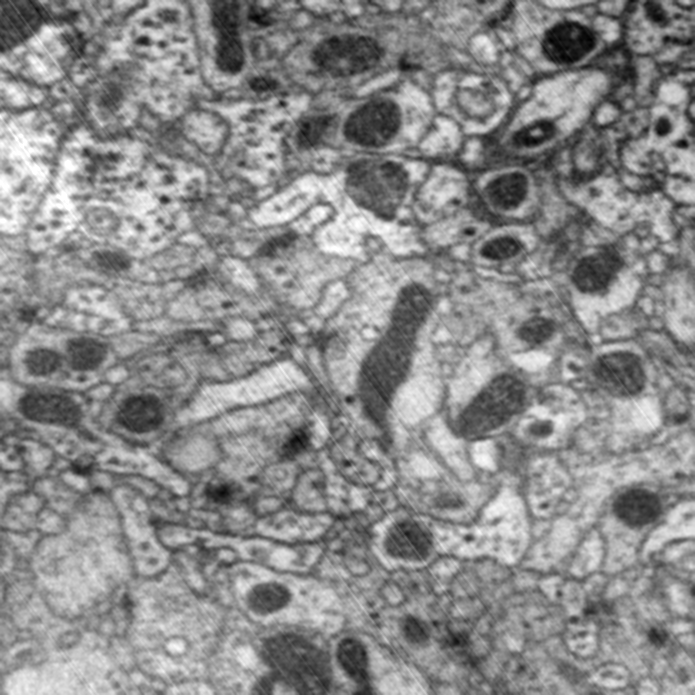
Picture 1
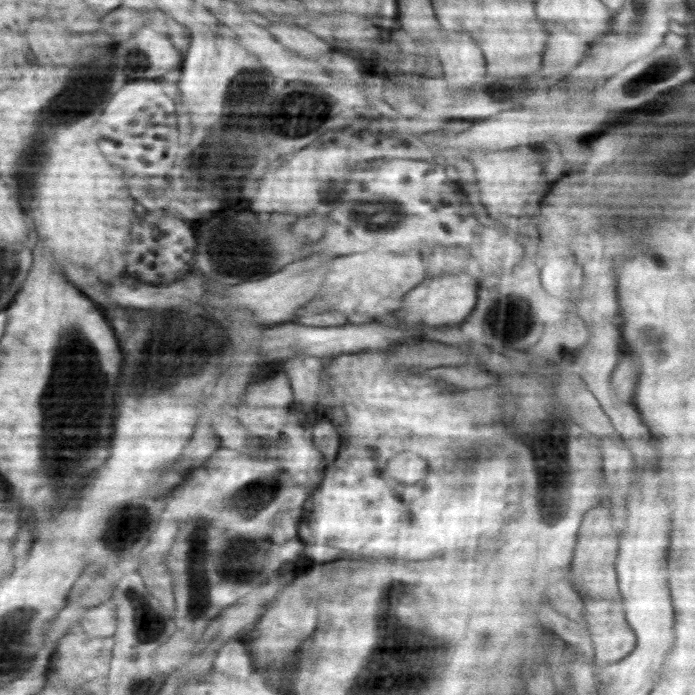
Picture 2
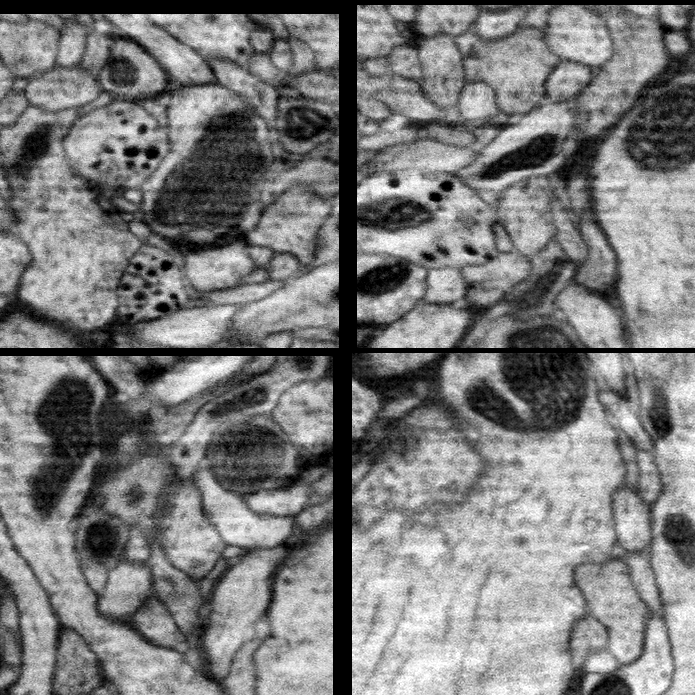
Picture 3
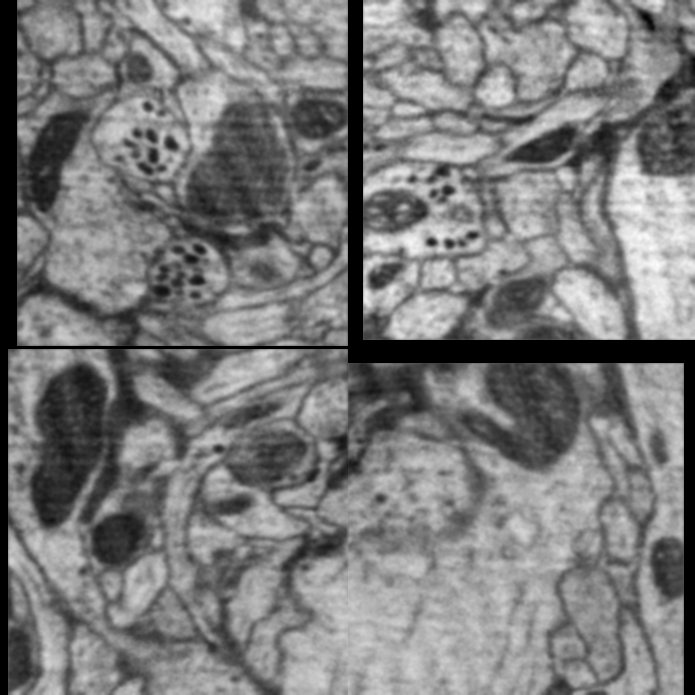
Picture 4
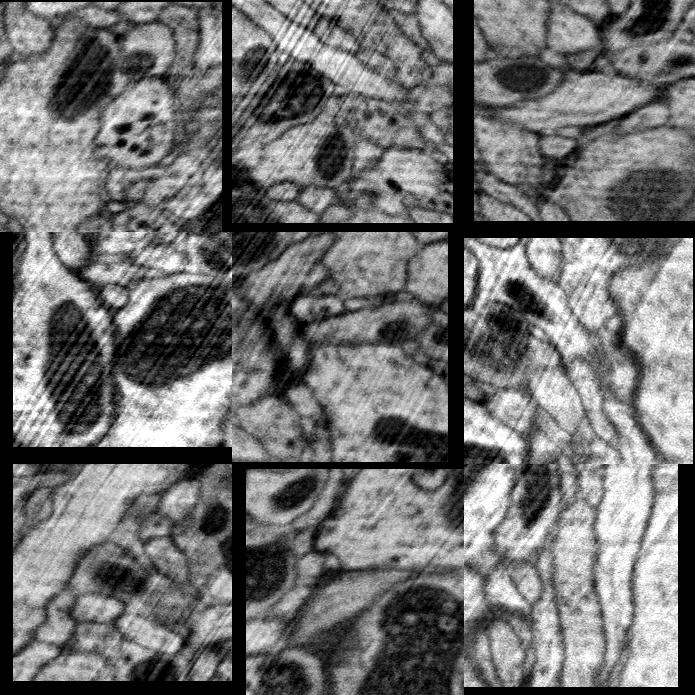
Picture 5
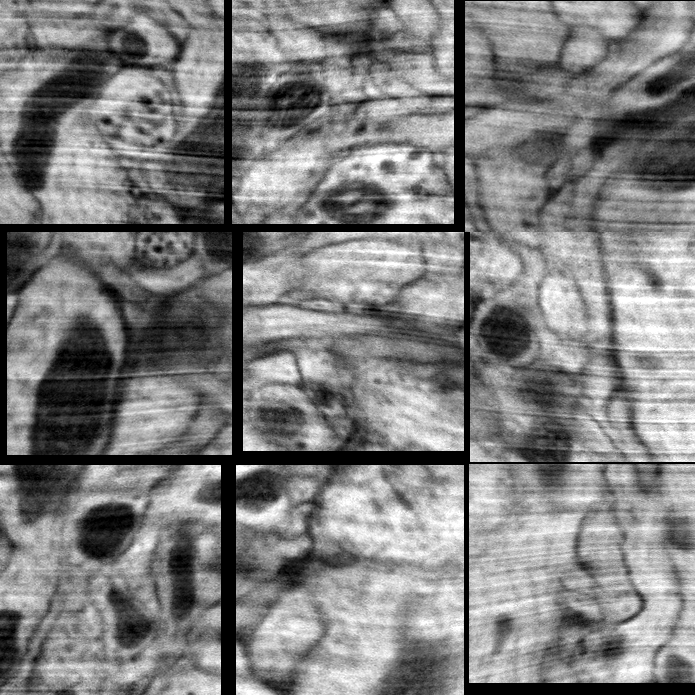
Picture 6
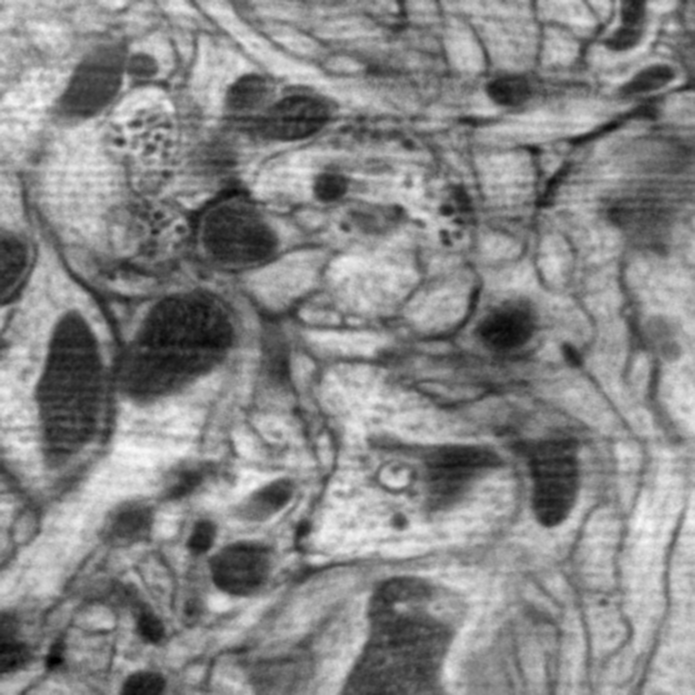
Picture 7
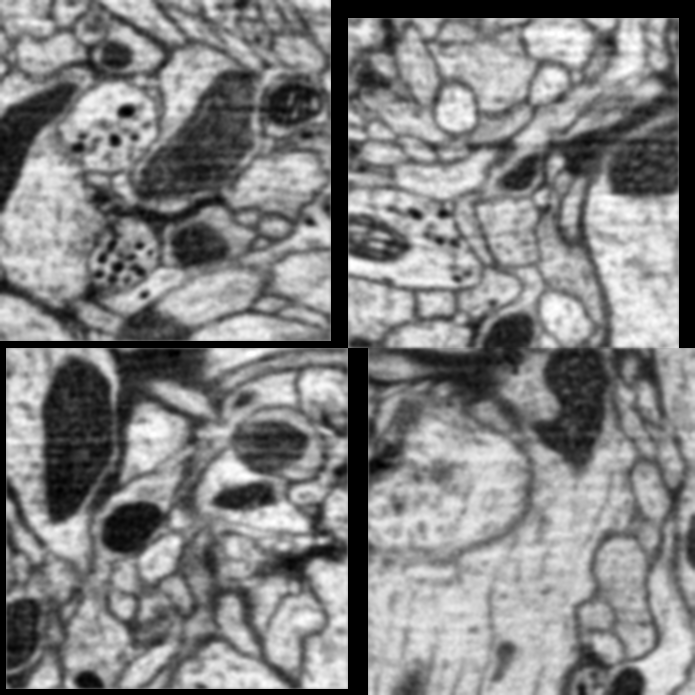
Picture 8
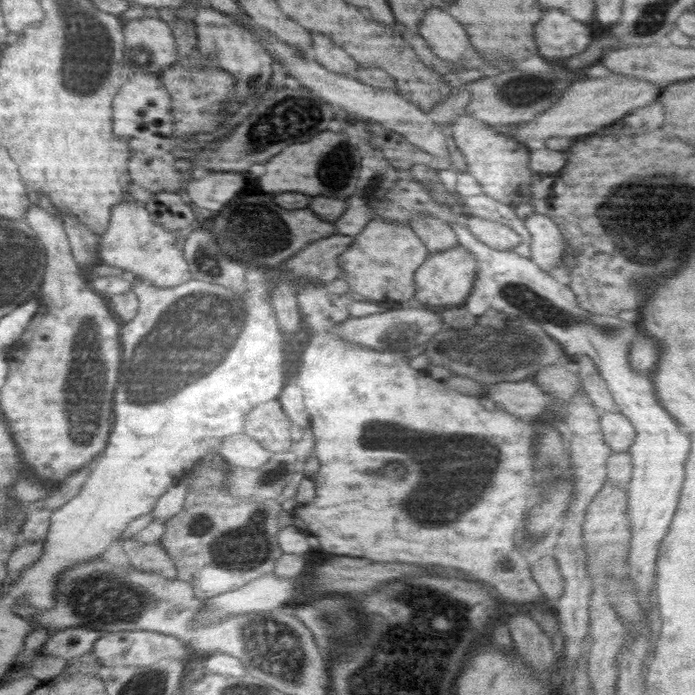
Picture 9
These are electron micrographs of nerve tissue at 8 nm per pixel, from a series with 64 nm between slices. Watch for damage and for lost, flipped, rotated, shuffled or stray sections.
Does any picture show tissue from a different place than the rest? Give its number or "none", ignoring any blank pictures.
1

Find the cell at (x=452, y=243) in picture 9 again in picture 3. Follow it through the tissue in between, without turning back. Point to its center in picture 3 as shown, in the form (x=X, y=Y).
(x=445, y=287)

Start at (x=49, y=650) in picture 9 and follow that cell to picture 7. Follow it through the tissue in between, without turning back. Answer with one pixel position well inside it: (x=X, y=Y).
(x=95, y=617)

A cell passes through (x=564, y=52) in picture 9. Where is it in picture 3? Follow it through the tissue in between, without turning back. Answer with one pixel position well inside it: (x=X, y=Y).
(x=567, y=80)

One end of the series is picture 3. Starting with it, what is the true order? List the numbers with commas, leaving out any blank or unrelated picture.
3, 4, 8, 6, 2, 7, 5, 9

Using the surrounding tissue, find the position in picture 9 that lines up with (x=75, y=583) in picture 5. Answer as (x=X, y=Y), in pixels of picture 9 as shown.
(x=63, y=614)

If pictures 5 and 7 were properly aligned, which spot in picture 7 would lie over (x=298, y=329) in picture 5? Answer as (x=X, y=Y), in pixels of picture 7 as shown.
(x=303, y=334)

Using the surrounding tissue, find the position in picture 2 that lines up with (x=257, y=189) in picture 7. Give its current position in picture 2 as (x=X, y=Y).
(x=262, y=196)

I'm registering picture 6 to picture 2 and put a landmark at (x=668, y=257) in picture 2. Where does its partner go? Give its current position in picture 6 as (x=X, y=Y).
(x=665, y=278)

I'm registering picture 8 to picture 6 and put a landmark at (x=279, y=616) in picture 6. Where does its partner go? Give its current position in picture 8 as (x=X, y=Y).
(x=291, y=606)

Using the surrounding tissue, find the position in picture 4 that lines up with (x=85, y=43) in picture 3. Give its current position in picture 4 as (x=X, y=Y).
(x=104, y=38)

